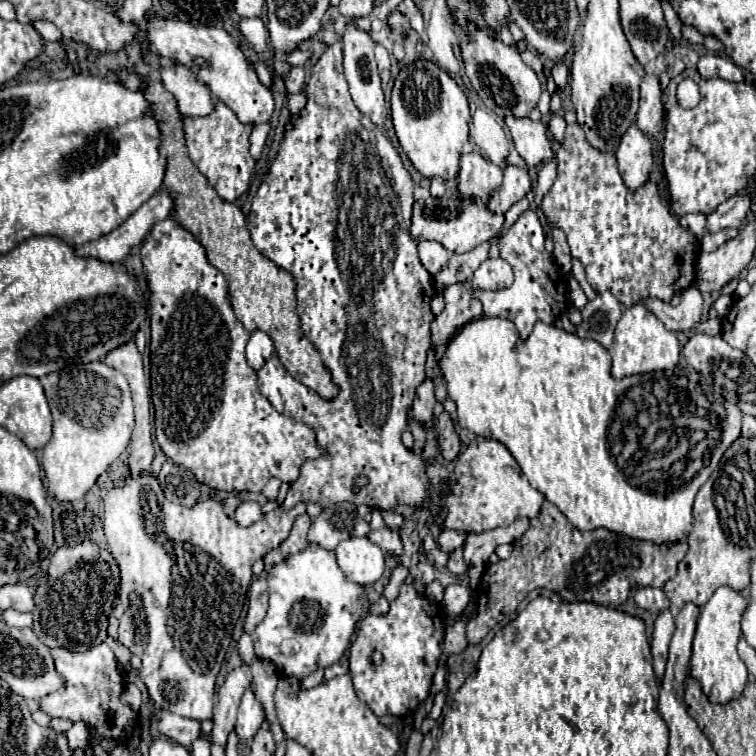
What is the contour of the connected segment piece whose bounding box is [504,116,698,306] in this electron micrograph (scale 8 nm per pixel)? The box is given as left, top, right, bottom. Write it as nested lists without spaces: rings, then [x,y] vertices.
[[[506,116],[504,120],[506,126],[510,128],[518,154],[526,160],[530,168],[540,166],[554,154],[558,156],[558,178],[552,184],[550,192],[544,196],[542,210],[548,218],[548,224],[564,230],[572,256],[584,264],[586,278],[596,292],[610,290],[624,306],[632,306],[646,296],[656,296],[664,302],[670,302],[672,294],[692,284],[696,274],[698,242],[690,232],[686,232],[680,226],[678,218],[660,200],[656,184],[648,180],[640,190],[630,192],[618,172],[616,158],[612,154],[604,154],[592,148],[584,136],[584,130],[578,124],[568,124],[564,144],[558,144],[550,140],[548,126],[542,122],[532,122],[530,118],[516,118],[516,116]]]

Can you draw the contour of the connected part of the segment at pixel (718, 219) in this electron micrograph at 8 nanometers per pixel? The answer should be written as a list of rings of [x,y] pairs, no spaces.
[[[738,194],[728,198],[724,204],[720,204],[708,218],[706,218],[706,234],[718,232],[724,228],[738,228],[750,210],[748,194]]]

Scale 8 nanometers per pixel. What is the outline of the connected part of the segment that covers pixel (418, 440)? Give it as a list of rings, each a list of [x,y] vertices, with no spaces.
[[[410,418],[410,432],[412,432],[412,436],[414,436],[414,446],[412,446],[412,452],[414,454],[422,454],[422,448],[424,448],[424,442],[426,442],[426,432],[424,432],[424,428],[418,424],[418,422],[414,422],[412,418]]]

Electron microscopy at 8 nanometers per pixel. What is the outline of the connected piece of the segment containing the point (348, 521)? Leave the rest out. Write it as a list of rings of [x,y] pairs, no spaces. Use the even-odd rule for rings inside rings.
[[[342,502],[324,508],[322,514],[312,520],[308,540],[326,550],[334,550],[342,540],[350,536],[366,536],[368,532],[370,526],[358,516],[356,506]]]

